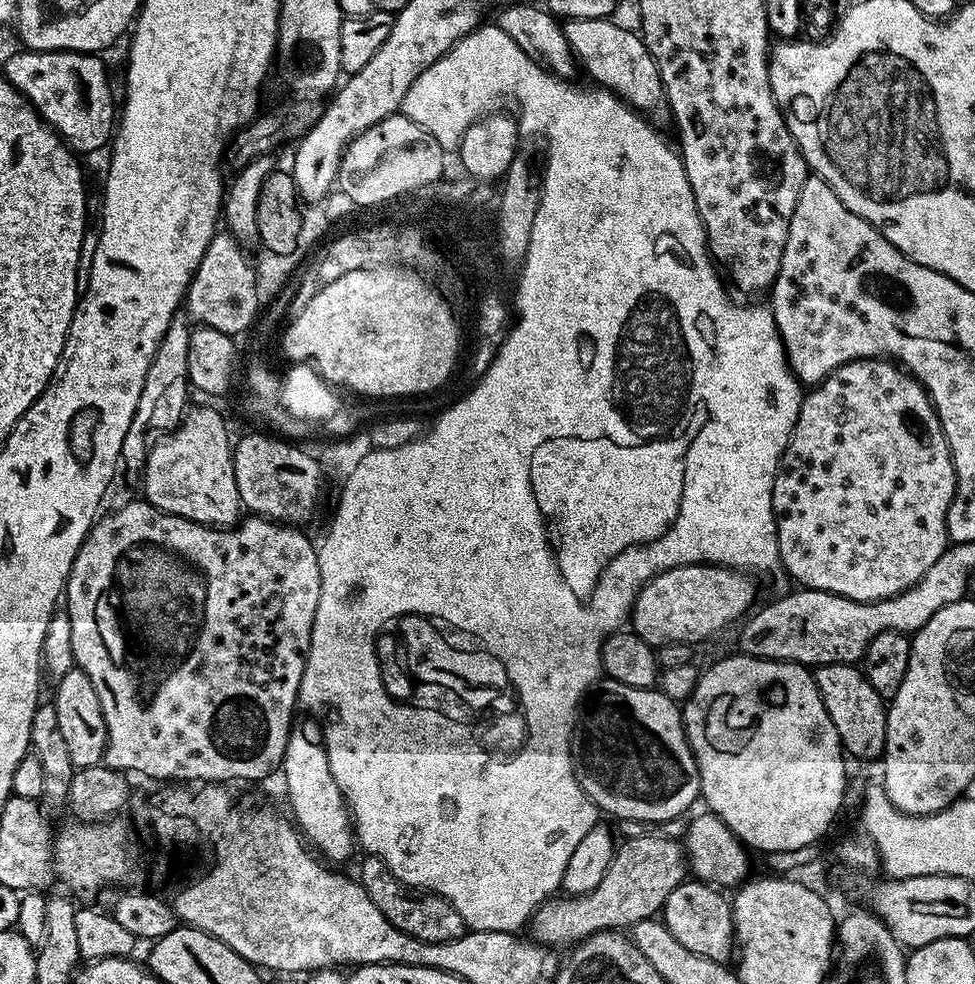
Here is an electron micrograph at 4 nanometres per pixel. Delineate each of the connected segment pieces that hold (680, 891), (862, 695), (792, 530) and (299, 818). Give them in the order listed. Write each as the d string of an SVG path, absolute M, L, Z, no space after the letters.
M695 878L685 879L683 884L670 890L670 898L666 898L662 909L662 919L666 930L693 954L702 954L719 964L728 964L731 956L733 959L737 942L732 905L719 887Z
M822 664L815 669L816 685L822 694L826 714L838 730L840 746L849 757L856 760L879 761L886 746L886 722L888 709L886 701L870 686L863 671L856 664Z
M887 358L875 360L855 360L849 364L840 364L822 383L815 385L812 392L800 402L800 413L794 430L788 439L786 450L780 459L780 469L776 472L772 487L772 514L776 517L776 537L780 551L780 563L783 571L788 571L800 588L813 588L854 602L874 602L897 596L914 587L938 562L945 548L949 547L948 511L956 489L956 471L952 461L952 451L944 437L940 419L928 391L912 376L904 371L899 363Z
M297 719L293 723L282 761L284 788L288 791L288 804L292 807L290 816L301 837L329 865L344 866L340 864L351 858L352 844L354 848L354 821L347 804L344 803L344 795L338 782L334 782L334 774L330 774L328 751L324 745L324 730L320 727L319 720L303 719Z

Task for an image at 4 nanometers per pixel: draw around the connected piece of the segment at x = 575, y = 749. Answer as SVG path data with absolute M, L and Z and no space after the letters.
M609 678L593 684L576 709L576 723L572 726L572 769L576 781L597 809L620 820L664 824L678 819L695 800L701 799L700 775L684 729L681 705L655 687L635 688Z

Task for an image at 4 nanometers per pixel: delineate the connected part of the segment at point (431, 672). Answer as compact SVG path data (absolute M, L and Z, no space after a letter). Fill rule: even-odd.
M406 616L400 621L400 640L404 664L411 674L426 684L434 684L450 690L465 705L481 710L489 705L507 689L509 678L501 660L487 650L467 649L462 654L452 652L440 637L439 631L432 632L430 619L422 616Z

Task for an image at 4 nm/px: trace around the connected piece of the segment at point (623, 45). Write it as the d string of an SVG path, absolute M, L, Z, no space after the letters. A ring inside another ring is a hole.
M574 18L563 21L566 42L570 42L572 55L576 57L579 67L588 71L589 81L615 92L630 108L643 114L653 125L670 116L670 109L664 95L664 83L658 74L658 66L644 45L644 38L639 31L623 28L609 18Z

